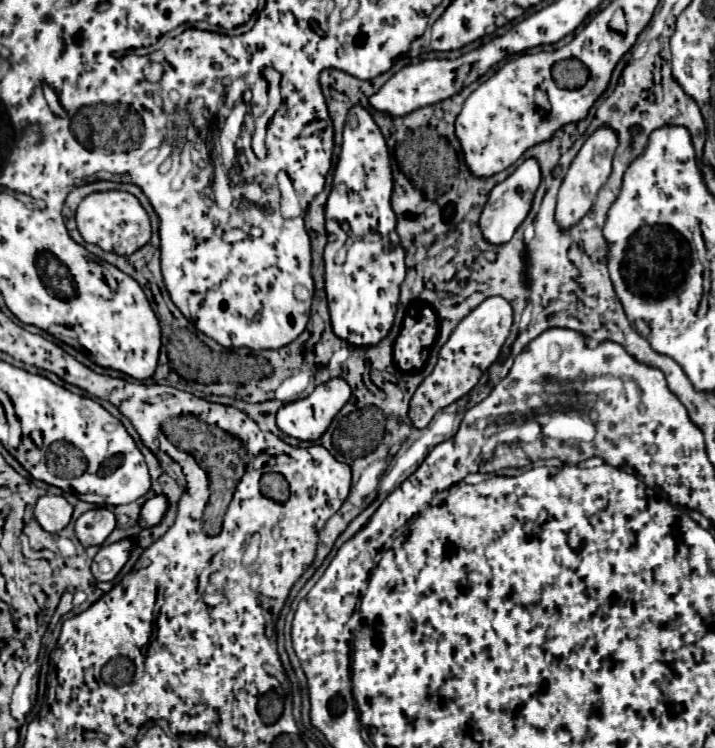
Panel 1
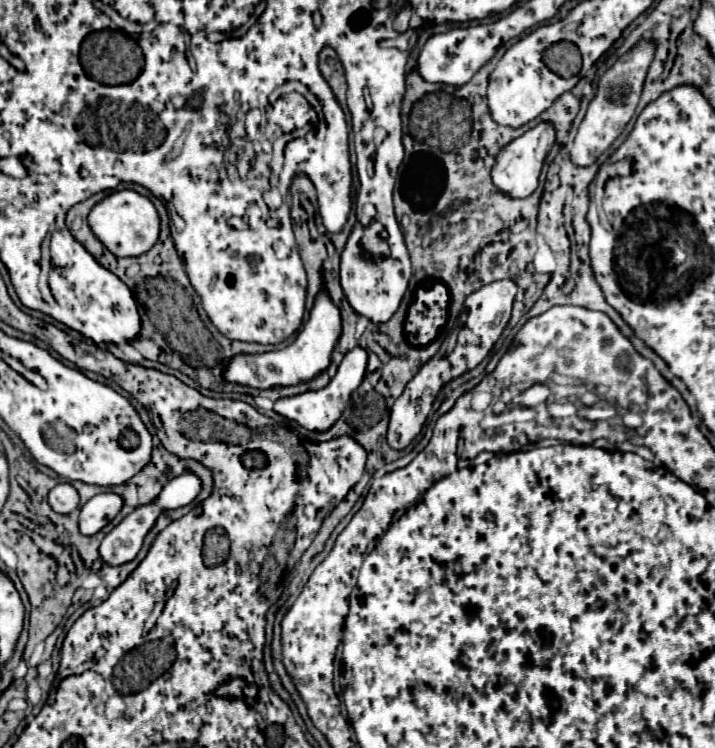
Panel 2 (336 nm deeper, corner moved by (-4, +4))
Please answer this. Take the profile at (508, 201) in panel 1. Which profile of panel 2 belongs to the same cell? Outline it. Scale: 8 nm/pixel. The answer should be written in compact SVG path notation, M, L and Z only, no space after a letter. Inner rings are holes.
M540 122L538 126L528 130L524 136L510 142L506 148L502 148L492 168L494 186L510 198L528 198L538 188L540 170L544 166L544 158L550 152L552 144L554 144L554 128L548 122Z

